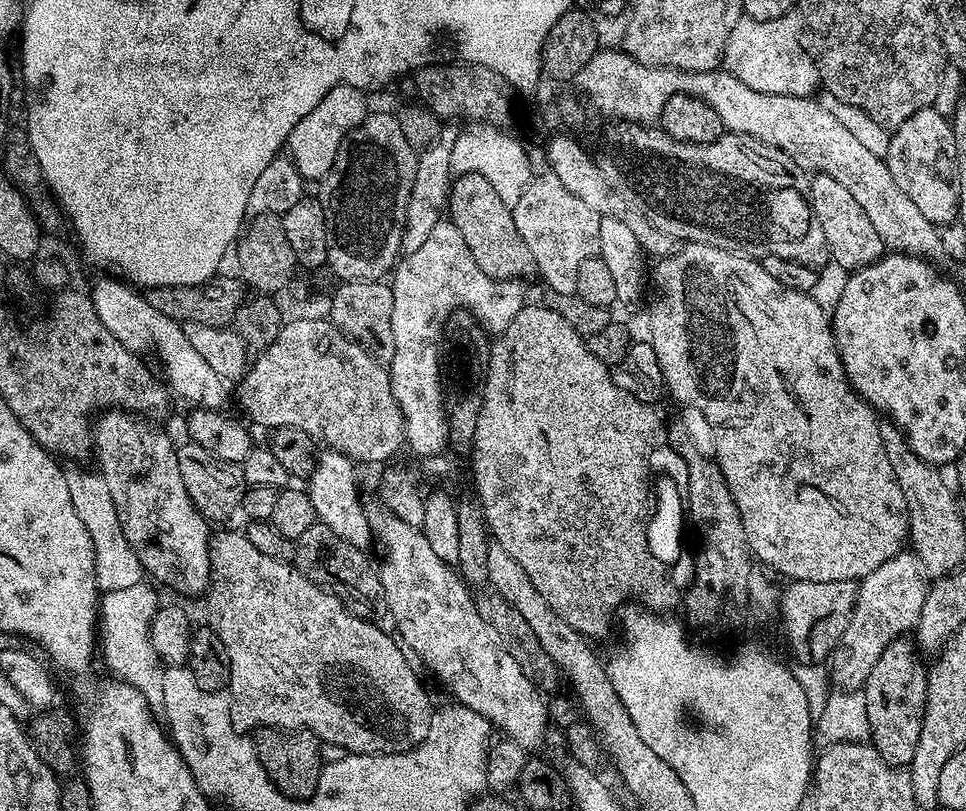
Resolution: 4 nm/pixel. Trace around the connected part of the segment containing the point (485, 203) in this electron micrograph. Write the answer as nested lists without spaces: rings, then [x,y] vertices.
[[[466,172],[457,175],[451,181],[446,216],[453,226],[457,228],[457,233],[462,234],[462,238],[465,239],[466,246],[470,248],[470,253],[474,256],[474,260],[478,262],[478,266],[482,268],[486,275],[497,280],[506,280],[519,277],[522,274],[519,272],[533,271],[532,255],[522,238],[522,234],[518,234],[518,226],[514,226],[511,207],[508,207],[506,203],[498,198],[498,193],[494,190],[494,186],[482,173]]]

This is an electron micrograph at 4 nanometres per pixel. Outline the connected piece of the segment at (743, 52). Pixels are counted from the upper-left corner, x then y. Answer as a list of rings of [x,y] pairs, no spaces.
[[[741,18],[734,26],[729,41],[726,42],[723,67],[737,76],[743,84],[750,86],[750,90],[758,90],[771,96],[811,97],[812,87],[820,84],[820,76],[814,62],[800,44],[800,34],[774,32],[774,26],[768,26],[768,20],[752,20],[752,28],[756,30],[750,30],[749,18]]]

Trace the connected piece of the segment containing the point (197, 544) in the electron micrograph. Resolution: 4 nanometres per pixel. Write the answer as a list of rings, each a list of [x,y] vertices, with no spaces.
[[[108,410],[94,424],[94,456],[100,459],[99,475],[114,498],[122,534],[136,552],[141,567],[150,575],[176,580],[190,594],[203,593],[211,581],[210,527],[207,517],[193,506],[178,467],[177,445],[164,432],[152,428],[149,421],[123,410]]]

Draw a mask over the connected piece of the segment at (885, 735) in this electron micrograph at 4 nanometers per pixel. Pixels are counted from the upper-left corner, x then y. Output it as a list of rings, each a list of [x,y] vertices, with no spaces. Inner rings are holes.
[[[897,638],[882,651],[881,657],[870,670],[862,687],[866,718],[869,719],[867,735],[887,764],[909,764],[914,758],[918,733],[922,730],[928,674],[925,665],[920,665],[916,654],[918,655],[918,648],[911,639]]]

